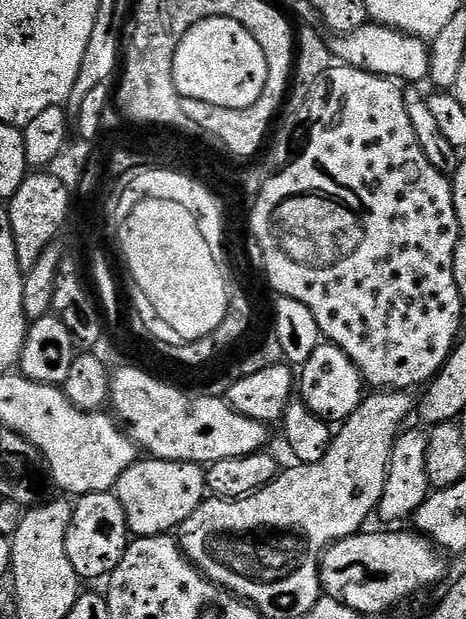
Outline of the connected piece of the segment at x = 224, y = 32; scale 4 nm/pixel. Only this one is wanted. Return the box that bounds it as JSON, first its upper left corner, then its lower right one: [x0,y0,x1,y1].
[175,18,268,110]

